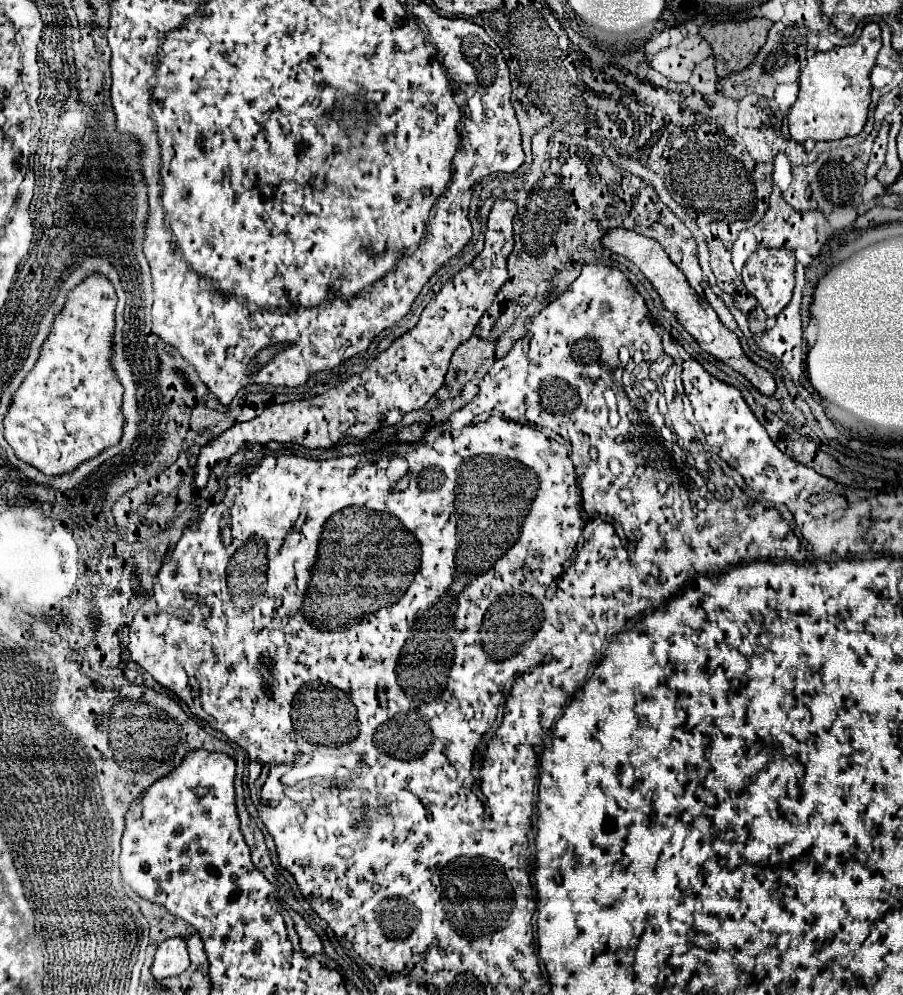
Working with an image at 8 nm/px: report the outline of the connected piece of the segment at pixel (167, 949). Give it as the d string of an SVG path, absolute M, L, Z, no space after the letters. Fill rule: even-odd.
M170 937L156 949L152 975L156 979L180 975L188 969L188 965L190 965L190 957L186 951L186 941L182 937Z

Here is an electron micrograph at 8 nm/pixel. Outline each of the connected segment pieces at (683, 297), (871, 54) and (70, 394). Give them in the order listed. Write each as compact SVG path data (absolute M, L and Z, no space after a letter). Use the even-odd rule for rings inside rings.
M612 229L612 231L608 231L608 235L602 239L602 243L604 243L604 247L608 247L610 251L620 253L620 255L624 255L626 259L630 259L630 261L652 281L654 289L658 291L658 295L660 295L662 301L664 301L664 307L666 307L668 311L672 311L672 313L678 317L678 323L698 341L698 345L700 345L706 353L710 353L712 357L716 357L716 359L722 361L724 365L728 365L728 367L732 367L734 371L738 371L740 375L744 375L762 395L766 395L766 397L774 395L776 383L774 383L772 375L770 375L766 369L758 367L756 363L752 363L752 361L746 357L746 353L744 353L742 347L740 347L738 337L718 321L718 315L714 313L714 309L688 285L686 275L684 275L676 265L672 265L670 257L664 253L664 249L662 249L660 243L656 243L656 241L644 237L644 235L626 231L626 229Z
M868 23L862 29L862 35L856 39L856 43L846 45L846 47L834 47L832 51L826 53L816 53L814 57L808 59L806 67L800 73L800 93L796 103L788 111L788 127L790 135L798 141L804 143L806 139L812 141L836 141L848 135L858 135L866 123L868 117L868 105L870 105L870 71L876 65L876 55L882 47L882 37L880 37L880 27L878 23Z
M90 273L66 297L64 309L56 315L50 335L40 349L34 369L26 375L24 383L12 395L12 403L4 415L4 439L14 449L16 457L36 467L44 475L72 473L80 463L114 447L122 439L124 415L122 395L124 387L110 365L114 347L114 309L116 291L112 283L98 273Z

